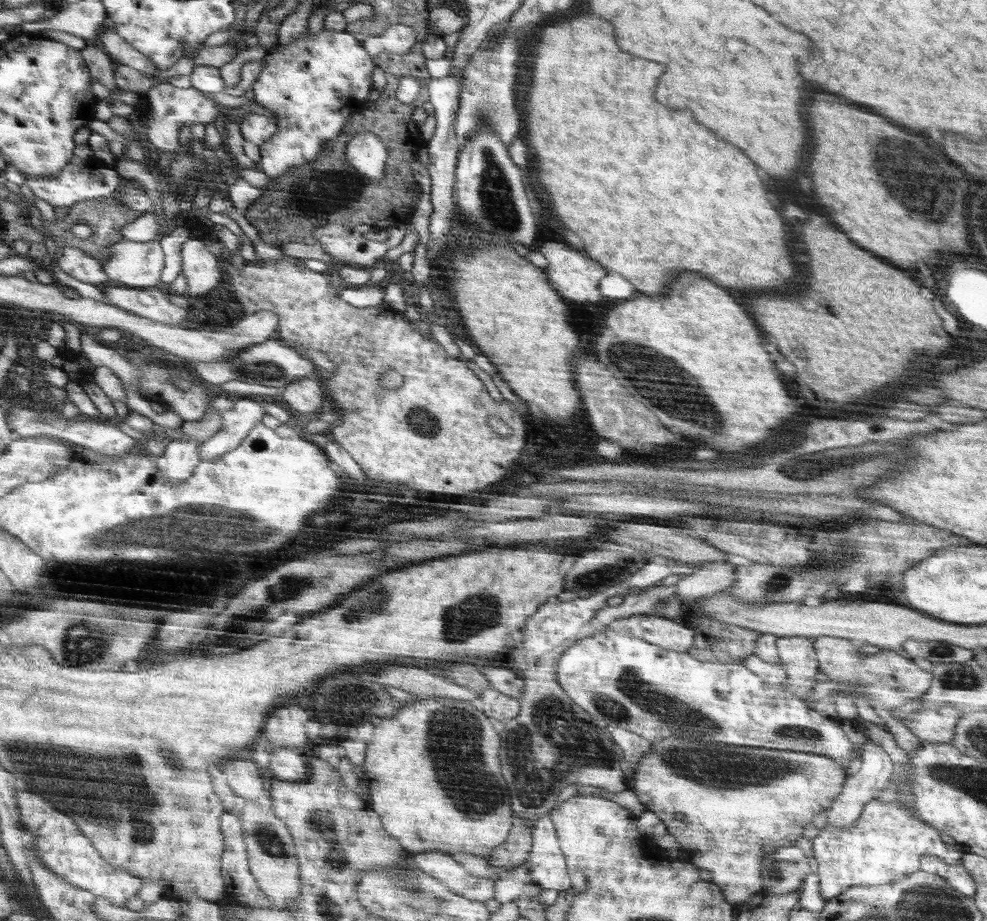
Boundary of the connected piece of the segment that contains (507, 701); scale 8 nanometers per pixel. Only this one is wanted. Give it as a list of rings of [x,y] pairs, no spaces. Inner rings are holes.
[[[490,686],[482,690],[479,698],[476,698],[472,703],[474,703],[475,707],[482,707],[486,716],[491,719],[507,721],[518,716],[521,709],[521,696],[520,700],[518,700],[503,695],[499,690]]]

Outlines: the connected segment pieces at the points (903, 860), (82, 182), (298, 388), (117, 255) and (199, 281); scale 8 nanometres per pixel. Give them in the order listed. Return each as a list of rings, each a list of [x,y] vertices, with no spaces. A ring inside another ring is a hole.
[[[874,799],[867,802],[854,824],[843,829],[826,825],[812,839],[812,856],[818,862],[819,894],[820,899],[824,897],[824,902],[842,895],[850,887],[900,880],[920,870],[920,860],[926,854],[936,856],[946,865],[958,865],[968,850],[960,852],[948,847],[935,828],[911,816],[911,812],[897,801]]]
[[[75,156],[73,162],[52,178],[46,176],[29,177],[27,185],[39,197],[49,202],[53,207],[70,206],[84,200],[102,200],[102,198],[112,198],[121,190],[123,176],[115,166],[109,165],[98,156],[88,159]]]
[[[303,378],[288,383],[278,395],[282,396],[291,411],[313,418],[319,414],[318,410],[324,404],[324,390],[315,378]]]
[[[162,235],[152,242],[123,239],[110,247],[111,257],[103,264],[104,272],[118,285],[136,288],[156,287],[163,280],[167,254]]]
[[[190,238],[182,245],[182,274],[184,274],[187,281],[187,293],[195,300],[199,296],[210,295],[209,292],[223,281],[218,260],[206,248],[204,241],[198,238]]]

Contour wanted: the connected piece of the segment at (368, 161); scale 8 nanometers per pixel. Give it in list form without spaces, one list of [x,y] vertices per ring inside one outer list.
[[[358,134],[348,144],[349,163],[370,182],[380,182],[386,164],[386,145],[372,134]]]

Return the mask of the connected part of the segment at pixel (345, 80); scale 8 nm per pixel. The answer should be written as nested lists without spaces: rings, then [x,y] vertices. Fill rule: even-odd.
[[[323,29],[317,34],[308,31],[292,43],[278,43],[267,53],[259,63],[262,72],[252,84],[252,92],[257,104],[272,110],[278,125],[277,131],[259,146],[262,170],[269,177],[282,176],[297,164],[313,162],[323,151],[323,146],[341,134],[347,120],[364,108],[364,102],[372,90],[374,63],[370,62],[370,55],[364,50],[362,41],[346,30],[331,33]]]

